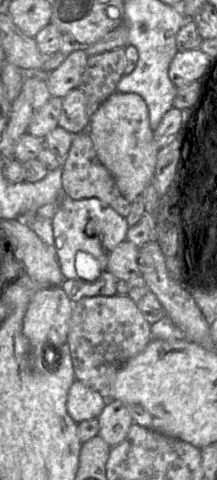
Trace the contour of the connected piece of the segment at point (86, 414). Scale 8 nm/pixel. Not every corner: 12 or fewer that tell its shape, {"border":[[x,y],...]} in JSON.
{"border":[[75,380],[67,412],[78,424],[97,419],[107,400]]}

